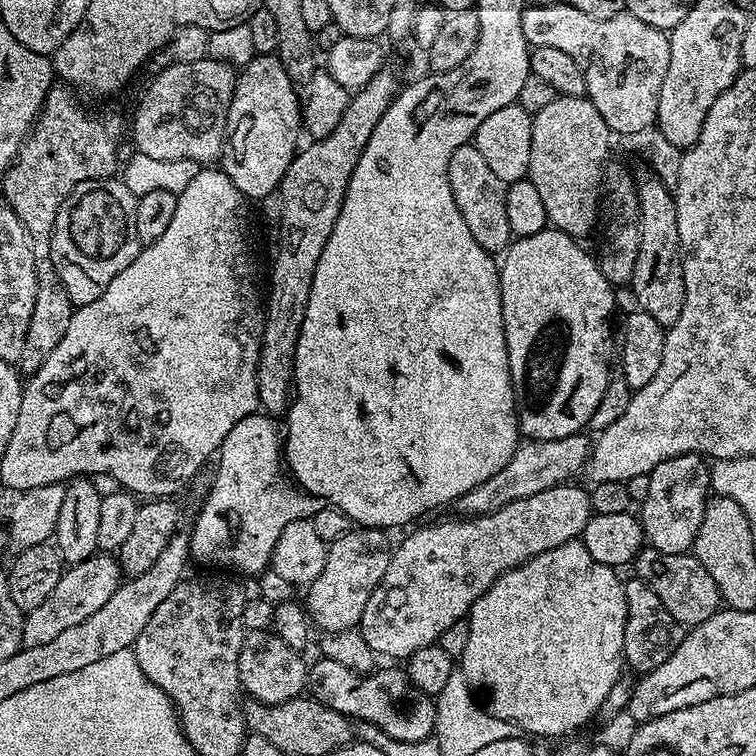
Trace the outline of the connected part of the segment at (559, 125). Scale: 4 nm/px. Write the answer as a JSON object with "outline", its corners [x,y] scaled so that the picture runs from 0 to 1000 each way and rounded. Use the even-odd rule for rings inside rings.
{"outline":[[[742,127],[728,135],[721,144],[705,149],[702,164],[702,190],[697,234],[710,247],[716,258],[717,272],[722,276],[726,295],[751,312],[772,315],[772,311],[790,300],[792,290],[792,269],[796,263],[798,225],[806,210],[810,176],[802,167],[786,140],[775,127]]]}

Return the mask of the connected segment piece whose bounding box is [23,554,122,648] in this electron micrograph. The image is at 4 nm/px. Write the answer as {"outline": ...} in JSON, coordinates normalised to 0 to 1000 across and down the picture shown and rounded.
{"outline":[[[126,733],[118,741],[86,750],[77,765],[77,775],[66,780],[66,791],[33,813],[30,856],[60,853],[93,828],[112,823],[126,808],[135,806],[160,771],[159,742],[148,733]]]}

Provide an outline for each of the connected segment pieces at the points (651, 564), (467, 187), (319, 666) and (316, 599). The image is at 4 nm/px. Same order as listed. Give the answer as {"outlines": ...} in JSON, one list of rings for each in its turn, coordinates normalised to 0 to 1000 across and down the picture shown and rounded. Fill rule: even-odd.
{"outlines":[[[[853,722],[847,726],[847,731],[839,742],[840,766],[848,767],[870,791],[876,795],[876,802],[886,807],[886,812],[902,828],[919,828],[934,823],[955,803],[952,782],[950,775],[944,775],[944,765],[939,765],[934,749],[923,743],[918,733],[903,730],[902,733],[876,733],[876,728]]],[[[620,188],[606,193],[606,198],[595,204],[593,239],[611,290],[616,292],[622,310],[627,310],[627,320],[632,320],[632,325],[638,325],[638,331],[644,333],[665,335],[680,316],[675,294],[669,290],[672,250],[664,235],[659,235],[657,230],[648,225],[647,217],[638,209],[628,189]]],[[[427,870],[407,885],[407,909],[410,921],[422,930],[429,930],[437,939],[447,940],[452,946],[467,950],[470,954],[483,958],[493,958],[500,966],[505,966],[516,976],[532,981],[553,981],[565,979],[575,966],[575,934],[573,922],[556,915],[540,901],[538,888],[524,884],[499,882],[485,892],[478,892],[470,884],[459,884],[438,870]]],[[[471,696],[434,721],[434,737],[431,749],[426,749],[426,759],[421,759],[421,765],[415,765],[415,770],[405,778],[407,819],[422,835],[425,831],[429,839],[443,839],[475,827],[489,786],[500,770],[505,770],[511,749],[516,749],[520,721],[513,720],[513,709],[512,702],[501,698]]]]}

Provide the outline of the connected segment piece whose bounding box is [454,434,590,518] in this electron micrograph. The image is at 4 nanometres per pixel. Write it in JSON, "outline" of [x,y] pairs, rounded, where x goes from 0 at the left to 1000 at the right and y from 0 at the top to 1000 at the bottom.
{"outline":[[[763,574],[738,579],[737,582],[698,582],[689,586],[681,601],[653,627],[653,632],[643,632],[638,643],[627,643],[627,648],[616,648],[601,664],[610,684],[642,683],[649,677],[664,675],[681,661],[694,661],[706,653],[717,653],[717,648],[731,646],[739,640],[753,639],[758,632],[774,623],[780,602],[780,582],[776,575]]]}

